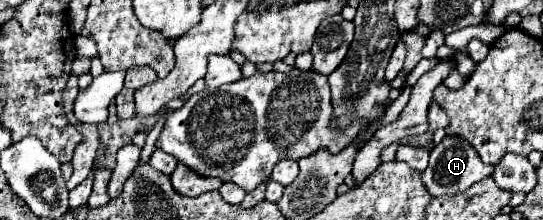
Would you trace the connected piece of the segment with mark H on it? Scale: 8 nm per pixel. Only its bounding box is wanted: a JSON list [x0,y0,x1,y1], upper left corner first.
[422,137,494,197]

